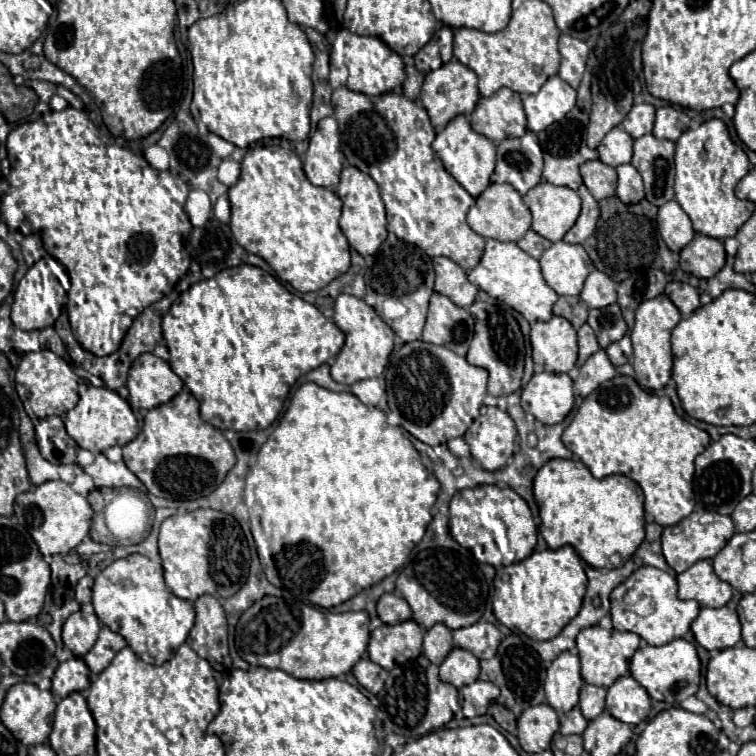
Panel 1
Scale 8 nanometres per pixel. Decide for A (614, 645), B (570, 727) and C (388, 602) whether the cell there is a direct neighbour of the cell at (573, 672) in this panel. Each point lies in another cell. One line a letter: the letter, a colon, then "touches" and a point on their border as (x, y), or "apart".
A: touches (580, 667)
B: touches (569, 710)
C: apart

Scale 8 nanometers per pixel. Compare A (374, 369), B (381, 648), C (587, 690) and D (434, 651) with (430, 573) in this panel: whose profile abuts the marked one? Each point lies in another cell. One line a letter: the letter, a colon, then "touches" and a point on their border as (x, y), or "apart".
A: apart
B: touches (418, 624)
C: apart
D: touches (441, 623)

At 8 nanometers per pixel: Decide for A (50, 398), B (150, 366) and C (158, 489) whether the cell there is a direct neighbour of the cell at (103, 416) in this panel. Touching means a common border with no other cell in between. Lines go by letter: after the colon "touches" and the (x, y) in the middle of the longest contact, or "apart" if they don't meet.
A: touches (74, 405)
B: touches (130, 405)
C: touches (136, 437)

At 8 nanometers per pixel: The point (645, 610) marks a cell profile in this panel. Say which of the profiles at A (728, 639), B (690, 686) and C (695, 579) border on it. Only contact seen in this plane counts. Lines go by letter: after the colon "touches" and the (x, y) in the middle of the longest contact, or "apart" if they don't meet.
A: touches (695, 618)
B: touches (661, 645)
C: touches (684, 599)

